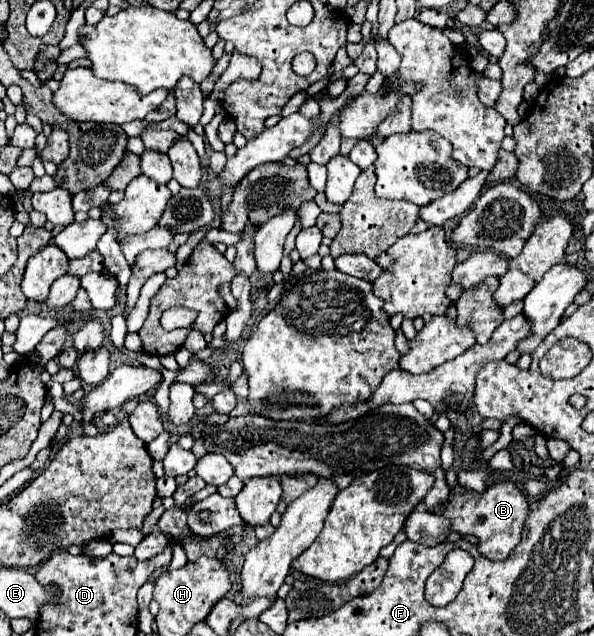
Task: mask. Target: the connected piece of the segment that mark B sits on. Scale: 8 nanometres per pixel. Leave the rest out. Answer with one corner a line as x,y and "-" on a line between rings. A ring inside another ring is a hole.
508,478
500,482
490,482
482,494
476,492
450,492
442,508
436,508
434,514
442,514
450,522
450,530
460,536
476,536
478,552
488,560
504,560
514,546
520,542
522,526
528,514
528,500
524,492

